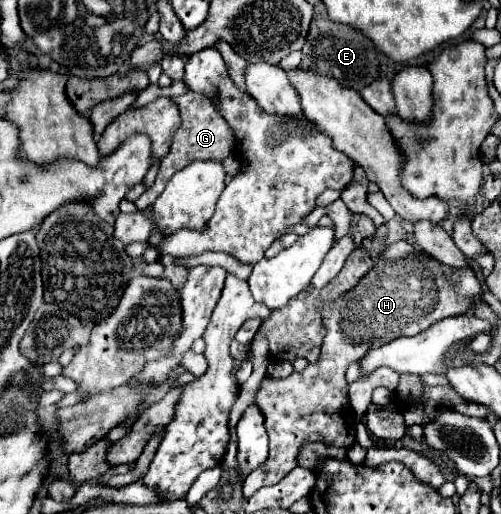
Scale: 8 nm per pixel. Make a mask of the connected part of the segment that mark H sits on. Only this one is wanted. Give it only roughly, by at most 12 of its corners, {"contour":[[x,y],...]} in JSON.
{"contour":[[389,244],[321,304],[319,360],[263,378],[269,460],[243,496],[279,484],[307,440],[351,448],[347,366],[469,312],[471,266]]}

